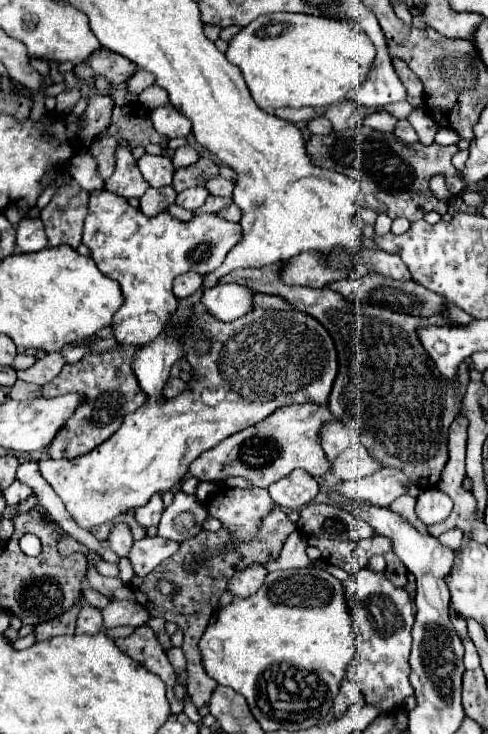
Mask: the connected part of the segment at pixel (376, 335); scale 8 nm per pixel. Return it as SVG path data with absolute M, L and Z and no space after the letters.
M284 264L234 270L220 282L248 284L256 292L280 296L292 308L314 316L332 334L338 350L340 370L328 398L328 408L334 418L348 430L358 432L364 448L380 460L382 466L398 468L410 480L426 482L428 488L434 488L448 462L446 430L458 416L458 398L454 398L454 386L438 374L434 360L418 342L418 330L422 326L450 326L454 322L442 316L406 316L370 304L358 310L330 288L316 290L284 284L280 280L282 266Z

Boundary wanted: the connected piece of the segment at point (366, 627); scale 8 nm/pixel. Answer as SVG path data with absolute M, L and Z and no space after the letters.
M364 568L350 576L344 582L344 590L352 620L354 624L358 624L356 654L352 664L348 666L346 676L362 688L364 700L368 704L378 704L384 712L388 712L400 706L404 698L412 694L412 686L408 682L408 654L412 644L410 630L415 622L412 601L404 588L394 586L382 572L370 568Z

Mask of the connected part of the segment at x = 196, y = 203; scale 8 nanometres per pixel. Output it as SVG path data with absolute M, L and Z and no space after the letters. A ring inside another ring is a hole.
M198 186L198 188L188 188L188 190L180 192L176 196L174 204L180 208L186 208L186 210L198 210L206 198L208 198L208 192L202 186Z

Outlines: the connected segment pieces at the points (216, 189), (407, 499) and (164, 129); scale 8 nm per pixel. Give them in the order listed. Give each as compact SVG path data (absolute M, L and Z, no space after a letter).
M216 176L212 178L210 182L206 182L206 190L214 196L232 196L232 190L234 190L234 182L222 178L222 176Z
M400 496L398 500L394 500L394 504L390 506L390 510L404 514L406 520L408 520L410 524L414 524L414 528L418 528L418 530L422 530L422 532L428 532L426 524L422 524L422 522L418 520L418 516L416 516L416 512L414 512L414 506L416 506L416 498L412 498L412 496Z
M170 104L150 110L150 118L156 132L166 138L184 138L192 130L192 122L178 110L174 110L174 106Z

